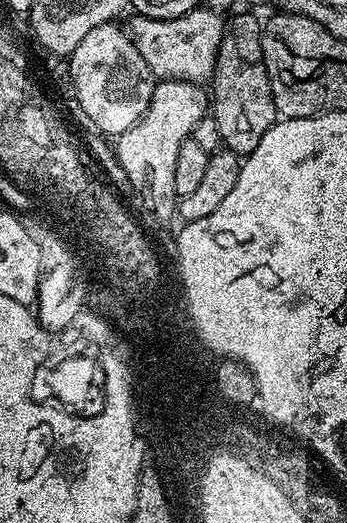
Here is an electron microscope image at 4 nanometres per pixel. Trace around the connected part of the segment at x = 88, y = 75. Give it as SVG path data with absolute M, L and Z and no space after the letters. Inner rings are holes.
M111 21L98 24L98 28L90 28L73 56L73 73L81 102L84 103L83 111L87 115L92 114L96 123L100 123L101 132L107 136L119 136L140 121L157 84L146 60L142 60L132 42L132 35L123 25L116 25L120 24Z

